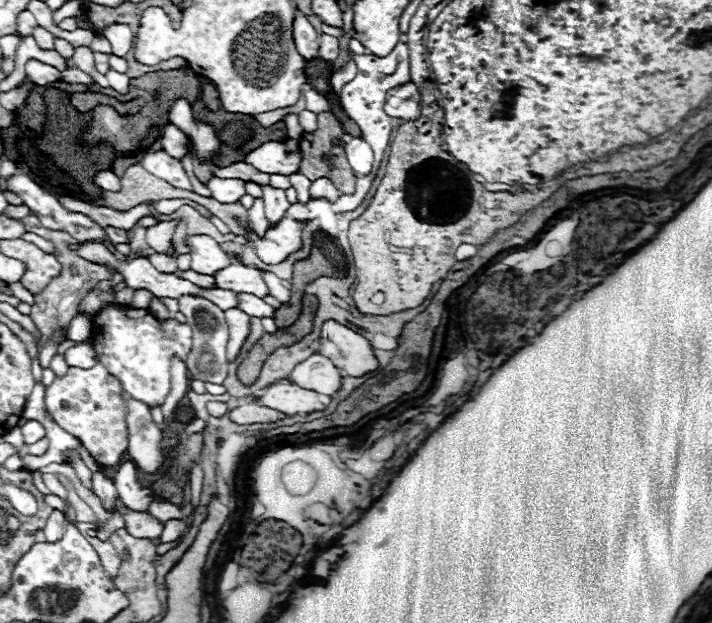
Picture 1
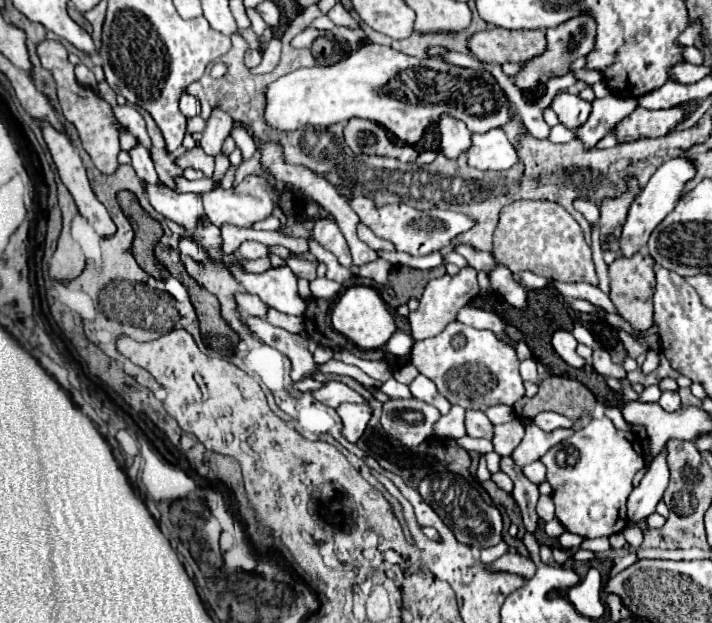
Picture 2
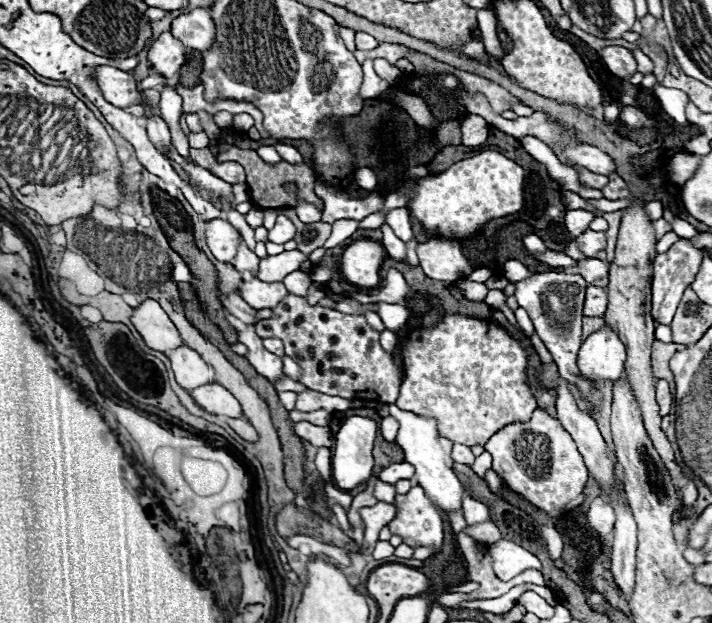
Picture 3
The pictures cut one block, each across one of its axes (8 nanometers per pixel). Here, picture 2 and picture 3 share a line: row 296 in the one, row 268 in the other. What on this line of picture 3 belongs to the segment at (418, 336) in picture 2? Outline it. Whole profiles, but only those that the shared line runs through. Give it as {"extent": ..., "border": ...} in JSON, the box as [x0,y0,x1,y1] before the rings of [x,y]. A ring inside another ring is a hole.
{"extent":[416,238,474,282],"border":[[[434,238],[416,246],[420,266],[428,278],[442,282],[458,282],[474,272],[474,264],[462,254],[458,244]]]}

